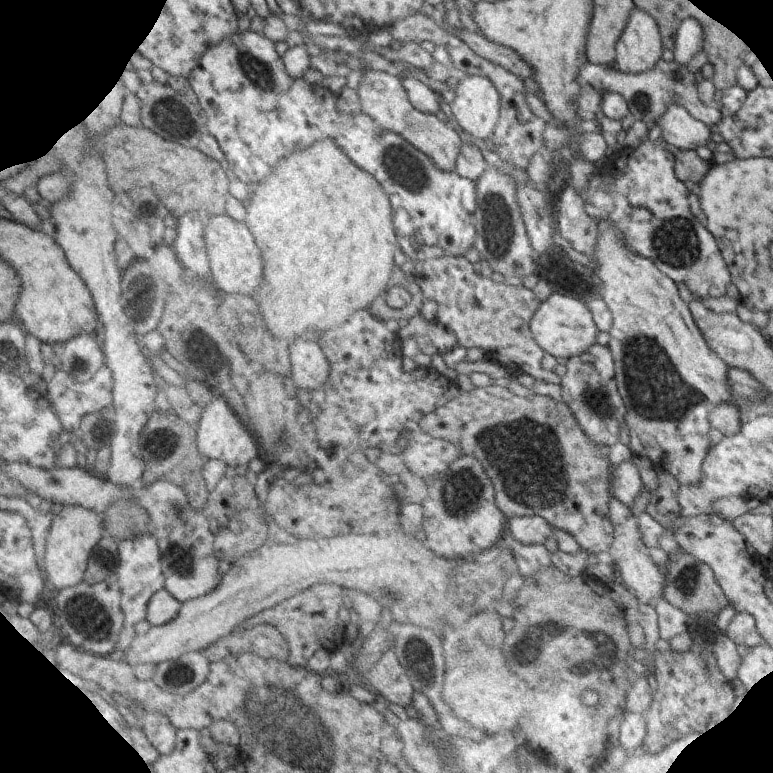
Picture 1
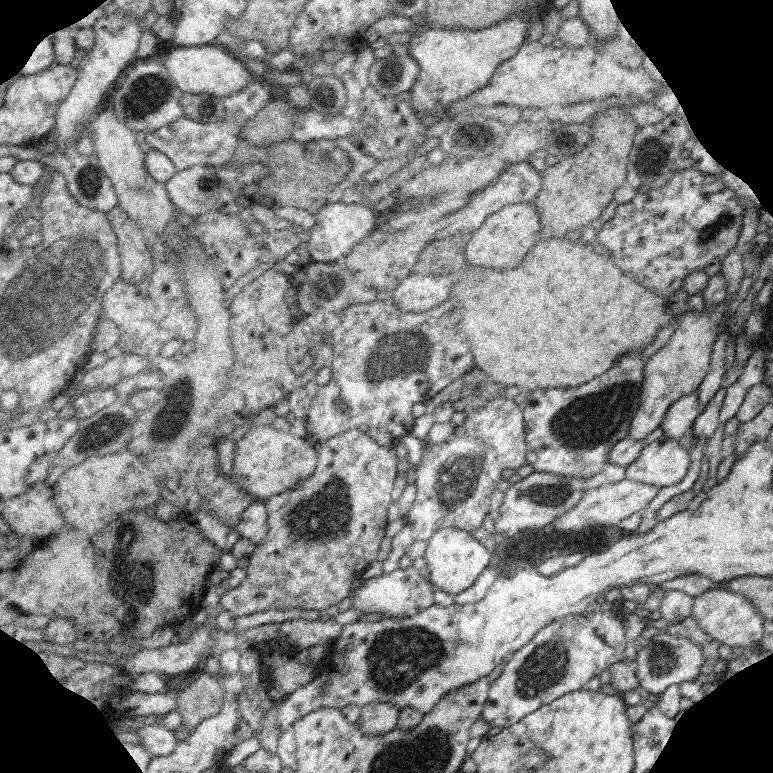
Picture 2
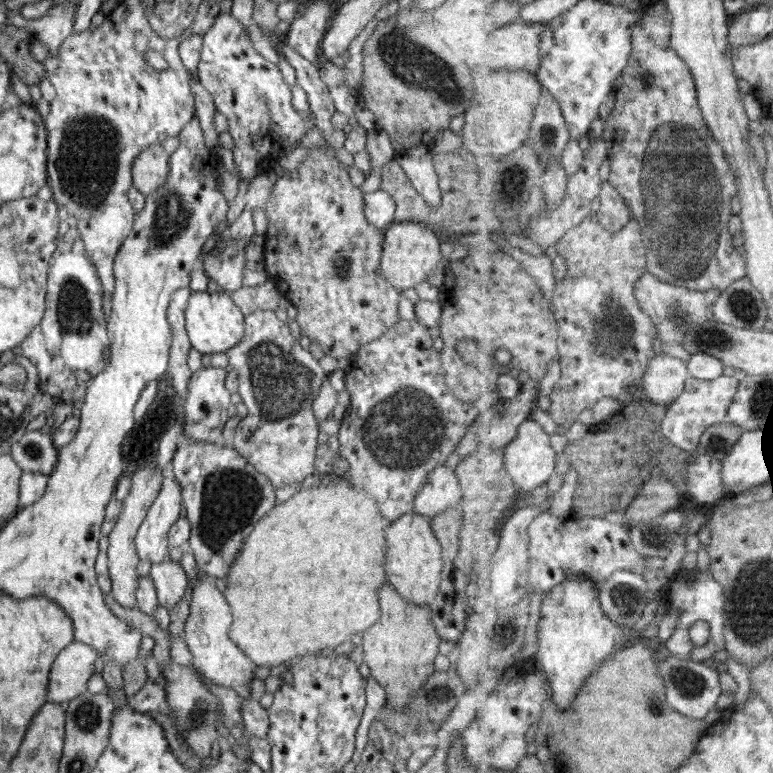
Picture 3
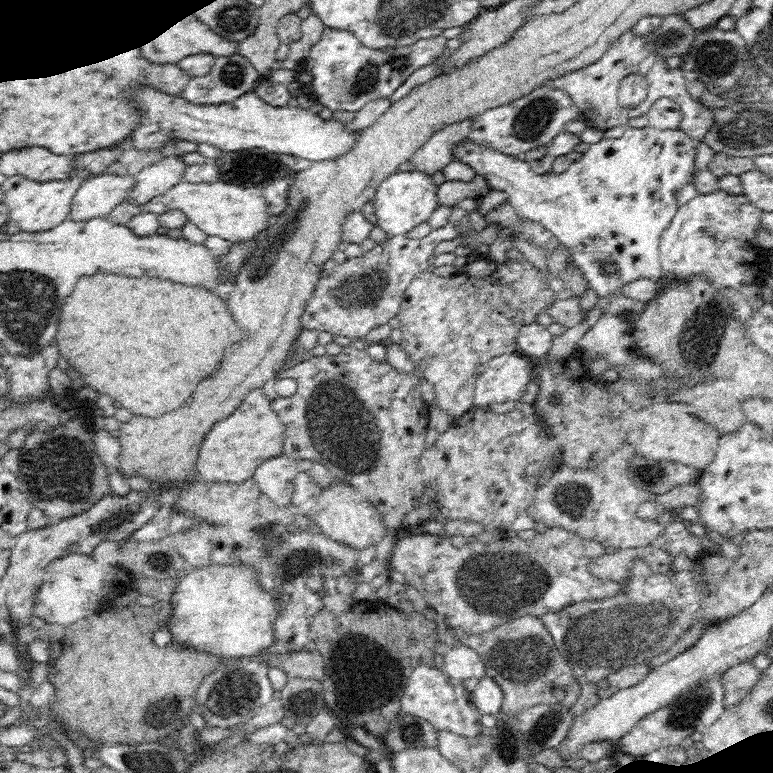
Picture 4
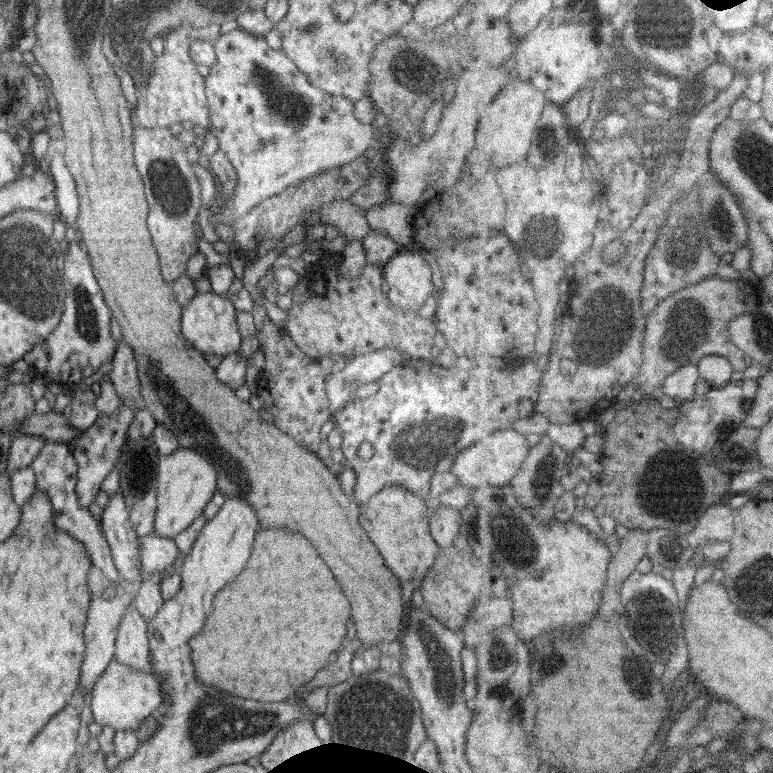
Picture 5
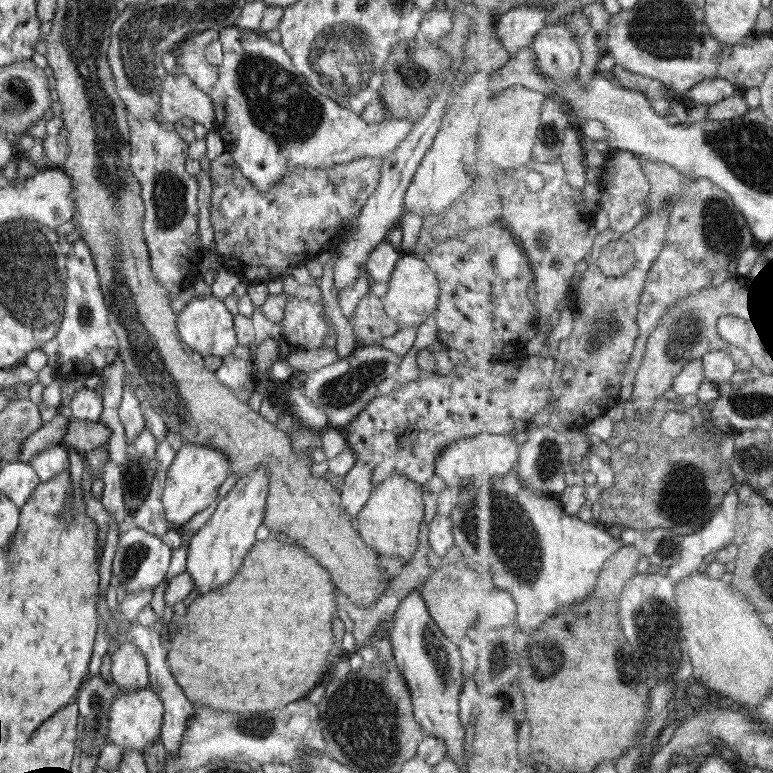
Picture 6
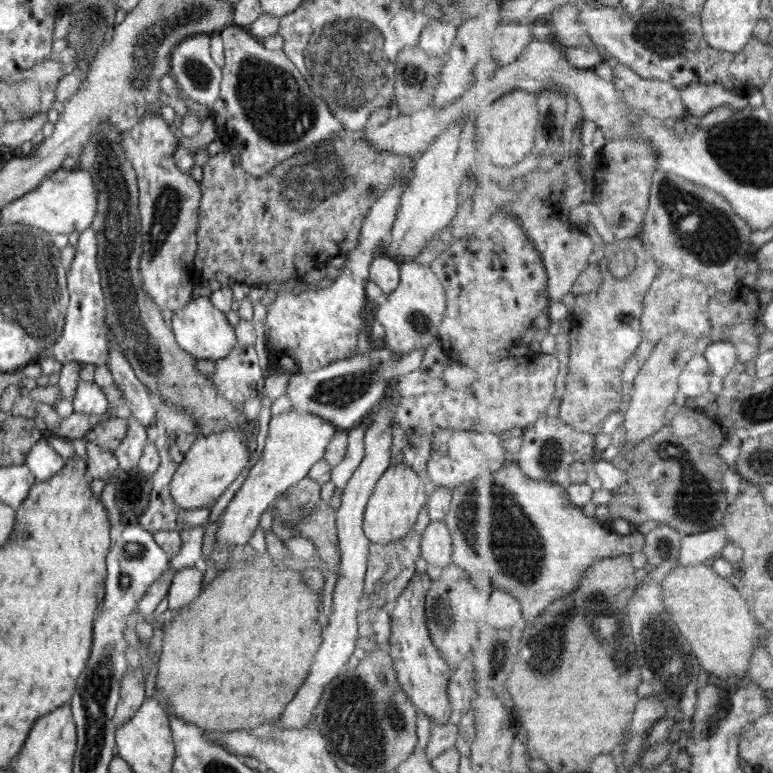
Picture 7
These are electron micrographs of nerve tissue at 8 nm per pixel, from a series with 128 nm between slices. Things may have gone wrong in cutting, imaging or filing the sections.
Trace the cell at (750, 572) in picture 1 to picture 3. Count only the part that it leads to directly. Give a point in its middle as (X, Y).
(244, 0)

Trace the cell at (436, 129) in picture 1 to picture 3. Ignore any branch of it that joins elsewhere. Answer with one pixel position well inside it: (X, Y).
(207, 632)

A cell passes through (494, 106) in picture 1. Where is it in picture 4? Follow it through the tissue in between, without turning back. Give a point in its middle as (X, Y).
(237, 214)

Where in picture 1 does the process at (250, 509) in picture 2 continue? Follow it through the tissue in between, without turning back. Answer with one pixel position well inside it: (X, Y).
(529, 530)

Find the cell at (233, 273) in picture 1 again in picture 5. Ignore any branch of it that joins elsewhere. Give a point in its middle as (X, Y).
(397, 521)

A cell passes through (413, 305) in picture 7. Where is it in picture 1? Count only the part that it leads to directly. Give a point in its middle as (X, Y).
(460, 517)

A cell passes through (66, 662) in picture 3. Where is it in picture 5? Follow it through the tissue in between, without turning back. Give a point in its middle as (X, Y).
(105, 617)

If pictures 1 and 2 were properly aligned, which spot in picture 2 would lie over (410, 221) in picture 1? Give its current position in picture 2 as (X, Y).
(553, 404)

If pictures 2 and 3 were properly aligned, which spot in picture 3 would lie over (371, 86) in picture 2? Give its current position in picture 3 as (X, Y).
(620, 576)

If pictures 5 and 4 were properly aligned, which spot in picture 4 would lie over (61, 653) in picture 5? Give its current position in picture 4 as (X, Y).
(46, 139)

